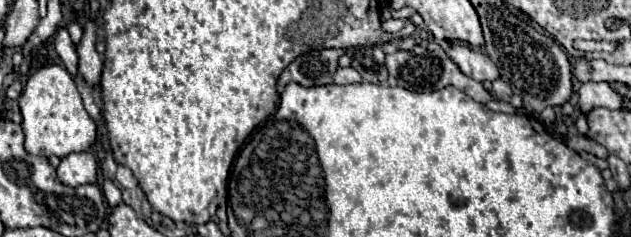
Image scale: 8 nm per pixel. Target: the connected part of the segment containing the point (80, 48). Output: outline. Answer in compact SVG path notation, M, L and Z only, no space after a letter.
M98 17L98 21L88 19L86 25L84 25L82 41L76 45L76 53L78 53L78 77L82 77L90 87L96 87L96 85L98 85L98 81L100 81L100 71L102 71L102 57L100 57L98 51L96 51L96 31L98 31L98 23L100 23L100 17Z

